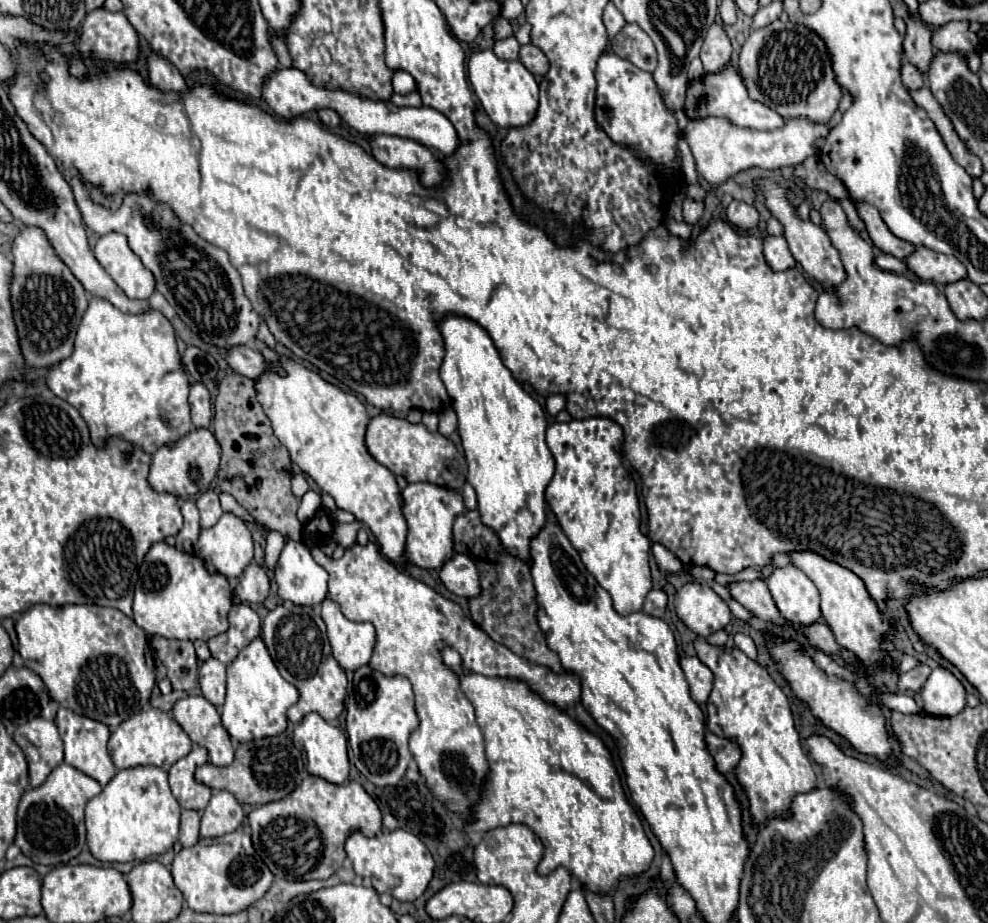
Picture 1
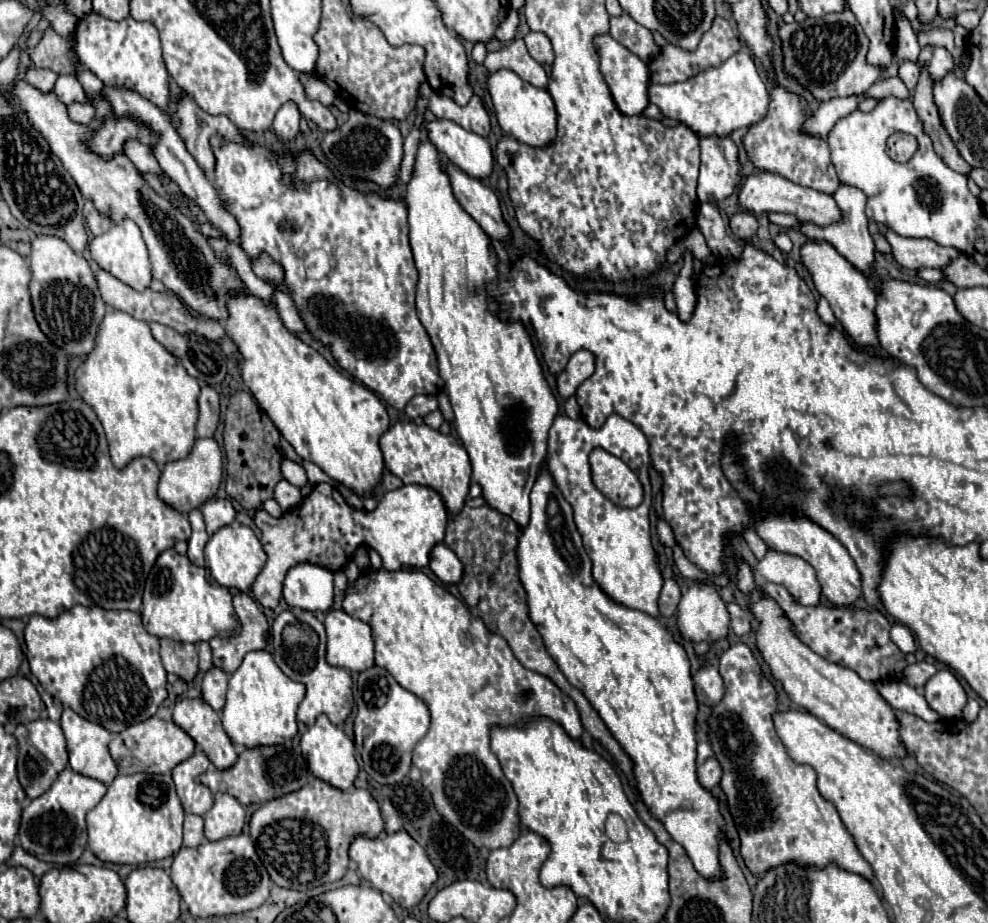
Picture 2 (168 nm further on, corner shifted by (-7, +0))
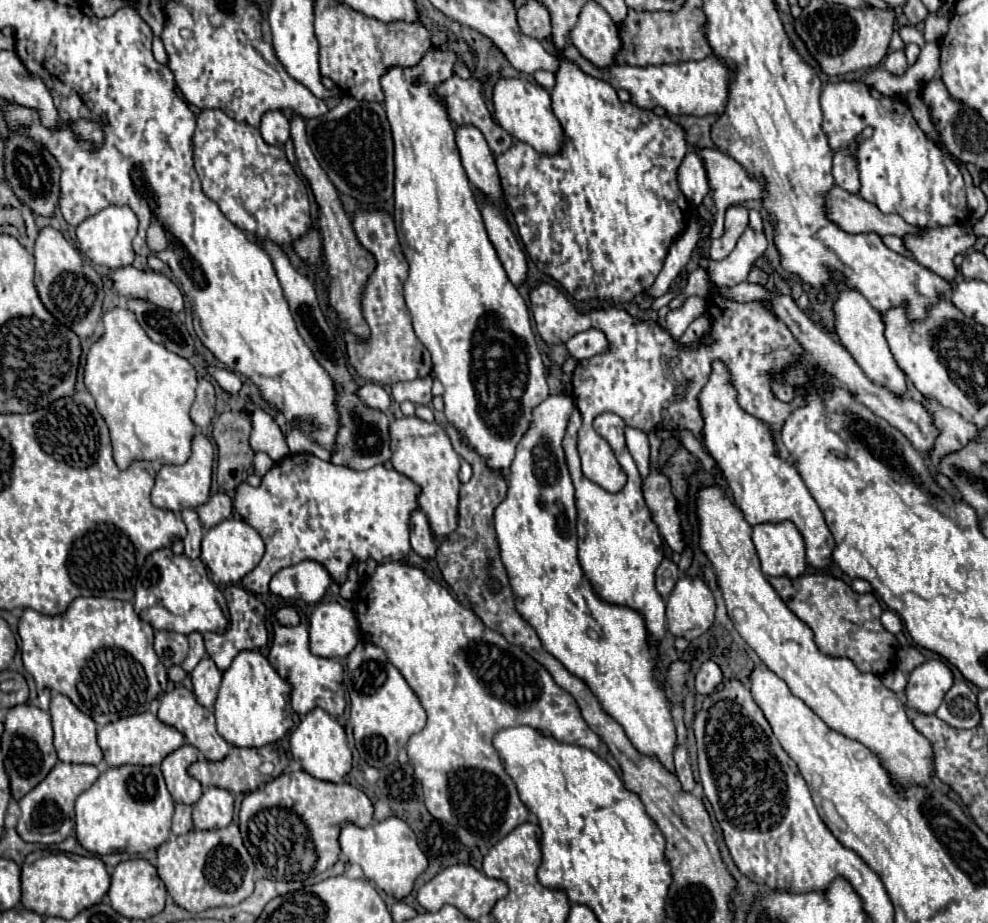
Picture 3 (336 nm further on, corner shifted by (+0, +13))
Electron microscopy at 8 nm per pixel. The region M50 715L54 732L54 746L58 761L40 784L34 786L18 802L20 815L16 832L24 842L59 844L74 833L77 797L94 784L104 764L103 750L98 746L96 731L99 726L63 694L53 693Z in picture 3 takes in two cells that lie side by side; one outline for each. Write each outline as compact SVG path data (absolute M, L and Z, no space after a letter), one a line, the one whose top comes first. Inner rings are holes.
M53 693L50 715L54 732L54 746L58 761L71 764L91 764L101 768L104 764L103 750L98 746L96 731L99 726L88 714L84 714L63 694Z
M57 761L49 774L40 784L34 786L18 802L20 815L16 832L24 842L45 844L59 844L74 833L75 828L75 803L77 797L94 784L99 777L101 768L91 764L71 764Z

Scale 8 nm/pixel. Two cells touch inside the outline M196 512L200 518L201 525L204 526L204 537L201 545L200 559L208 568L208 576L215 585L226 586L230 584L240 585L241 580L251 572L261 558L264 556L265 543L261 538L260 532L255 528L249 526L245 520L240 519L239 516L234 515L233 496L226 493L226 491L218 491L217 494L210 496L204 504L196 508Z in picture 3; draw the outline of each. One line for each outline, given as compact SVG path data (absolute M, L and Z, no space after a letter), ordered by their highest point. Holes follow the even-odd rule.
M218 491L210 496L204 504L196 508L204 531L216 526L218 522L232 517L235 514L233 496L226 491Z
M234 515L218 522L216 526L204 531L200 559L208 568L208 576L215 585L240 585L241 580L251 572L265 552L265 543L260 532L249 526L245 520Z

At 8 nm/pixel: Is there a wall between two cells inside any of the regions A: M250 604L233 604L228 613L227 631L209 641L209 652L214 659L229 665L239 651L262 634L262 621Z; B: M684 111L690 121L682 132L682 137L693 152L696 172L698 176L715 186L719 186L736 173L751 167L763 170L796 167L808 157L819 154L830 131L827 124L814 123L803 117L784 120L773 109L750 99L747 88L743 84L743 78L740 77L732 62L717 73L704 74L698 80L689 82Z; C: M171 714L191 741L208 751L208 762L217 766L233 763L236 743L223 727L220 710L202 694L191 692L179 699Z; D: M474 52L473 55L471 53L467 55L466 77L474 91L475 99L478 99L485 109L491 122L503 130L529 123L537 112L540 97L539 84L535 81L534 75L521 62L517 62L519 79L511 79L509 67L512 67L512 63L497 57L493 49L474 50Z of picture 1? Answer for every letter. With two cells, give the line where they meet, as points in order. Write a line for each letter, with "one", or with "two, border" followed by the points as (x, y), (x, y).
A: one
B: two, border (690, 120), (708, 115), (724, 116), (739, 126), (759, 130), (780, 127), (785, 120)
C: one
D: one

